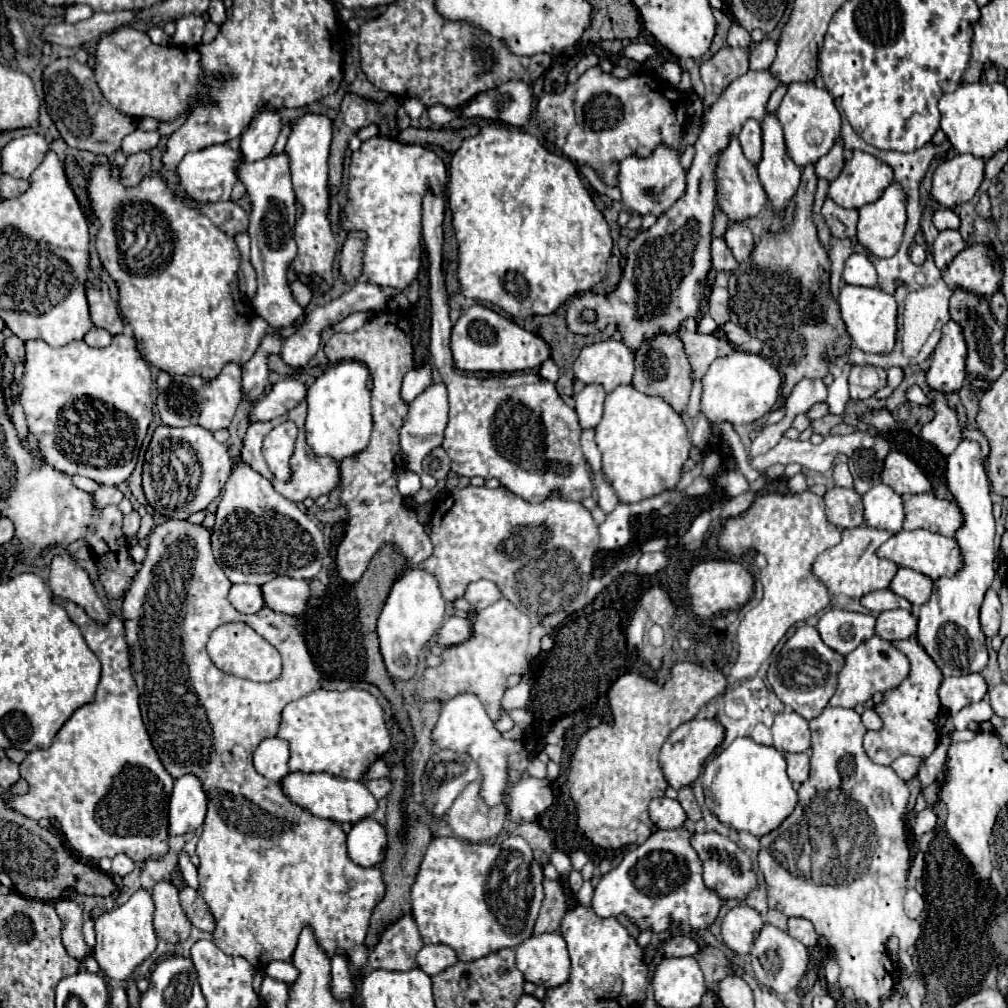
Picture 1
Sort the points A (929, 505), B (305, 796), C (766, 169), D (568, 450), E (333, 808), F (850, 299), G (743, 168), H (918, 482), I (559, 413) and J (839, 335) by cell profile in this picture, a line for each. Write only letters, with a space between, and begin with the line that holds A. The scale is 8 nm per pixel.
A
B E
C
D I
F
G
H
J

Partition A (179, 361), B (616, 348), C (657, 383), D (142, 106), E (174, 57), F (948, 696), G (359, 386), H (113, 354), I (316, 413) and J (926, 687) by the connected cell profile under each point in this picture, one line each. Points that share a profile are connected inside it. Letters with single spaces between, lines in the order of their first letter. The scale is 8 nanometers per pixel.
A
B
C
D E
F
G I
H
J

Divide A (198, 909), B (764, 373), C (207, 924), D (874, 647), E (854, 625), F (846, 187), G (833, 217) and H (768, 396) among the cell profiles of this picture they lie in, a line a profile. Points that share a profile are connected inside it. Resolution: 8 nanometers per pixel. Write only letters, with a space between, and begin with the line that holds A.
A C
B H
D
E
F
G

